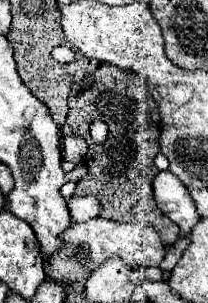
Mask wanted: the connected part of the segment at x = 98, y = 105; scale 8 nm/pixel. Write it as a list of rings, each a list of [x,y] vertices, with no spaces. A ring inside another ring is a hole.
[[[102,64],[94,74],[86,76],[84,80],[80,80],[72,86],[70,96],[68,96],[66,124],[72,128],[74,134],[82,136],[88,142],[88,154],[82,160],[82,164],[88,168],[88,174],[76,184],[74,196],[90,196],[90,194],[96,196],[102,204],[102,214],[100,214],[102,218],[118,220],[118,222],[150,222],[150,224],[154,224],[162,242],[166,246],[172,246],[174,240],[178,238],[180,230],[178,230],[178,226],[174,226],[174,222],[170,222],[156,208],[154,190],[152,190],[152,180],[158,174],[158,168],[154,166],[154,156],[160,150],[158,148],[160,116],[158,116],[158,108],[156,108],[152,96],[146,94],[142,80],[144,78],[136,72],[126,72],[126,70],[120,70],[118,66]],[[94,120],[102,120],[108,124],[108,138],[104,140],[104,144],[96,144],[88,134],[88,124],[92,124]]]

